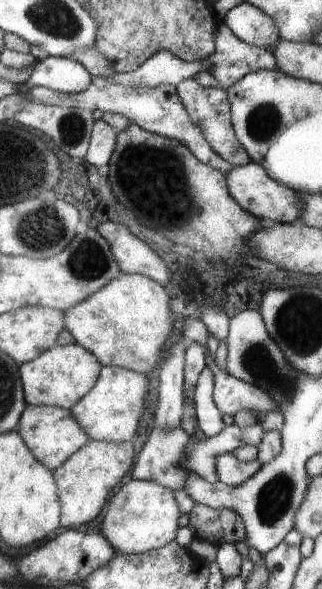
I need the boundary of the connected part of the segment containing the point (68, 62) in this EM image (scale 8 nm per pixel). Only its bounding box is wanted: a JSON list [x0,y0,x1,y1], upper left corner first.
[17,55,92,94]

